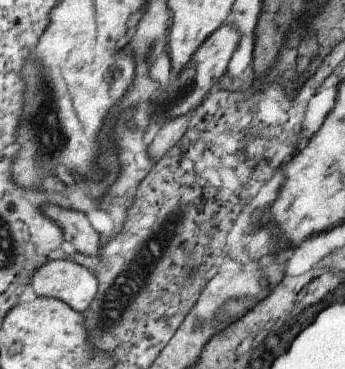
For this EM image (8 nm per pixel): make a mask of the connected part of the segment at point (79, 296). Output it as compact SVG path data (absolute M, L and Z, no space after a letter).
M51 260L40 265L31 283L38 296L60 299L79 313L88 308L98 288L95 273L70 260Z

